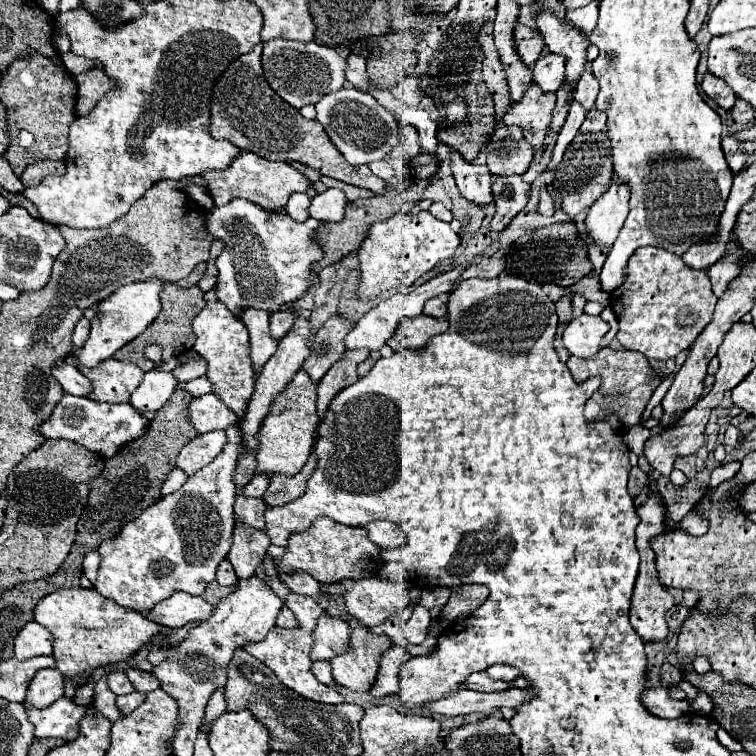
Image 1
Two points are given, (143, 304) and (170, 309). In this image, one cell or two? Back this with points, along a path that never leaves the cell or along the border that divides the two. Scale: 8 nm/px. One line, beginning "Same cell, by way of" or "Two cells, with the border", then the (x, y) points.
Two cells, with the border (113, 357), (117, 350), (120, 350), (125, 344), (132, 342), (157, 318), (161, 311), (159, 294), (163, 291), (165, 284)

